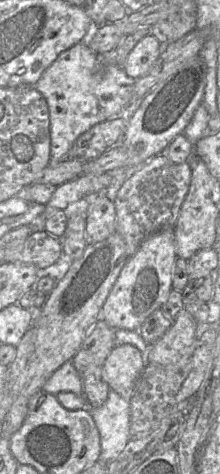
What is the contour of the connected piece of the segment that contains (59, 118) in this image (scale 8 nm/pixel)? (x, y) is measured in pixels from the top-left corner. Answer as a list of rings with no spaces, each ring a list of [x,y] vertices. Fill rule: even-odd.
[[[82,42],[61,52],[34,85],[36,90],[44,96],[49,110],[50,163],[66,160],[76,139],[94,125],[110,118],[129,117],[141,100],[133,96],[135,80],[125,73],[122,66],[100,61],[99,55]]]

